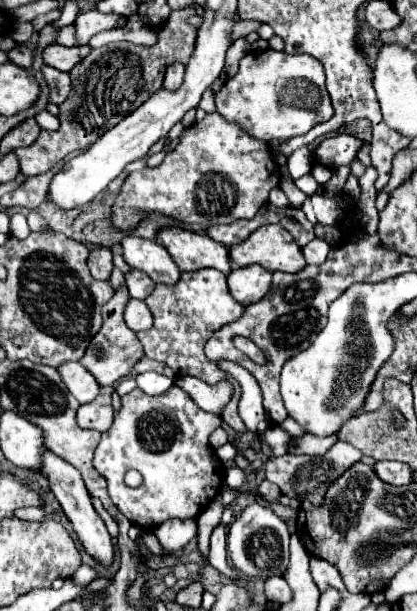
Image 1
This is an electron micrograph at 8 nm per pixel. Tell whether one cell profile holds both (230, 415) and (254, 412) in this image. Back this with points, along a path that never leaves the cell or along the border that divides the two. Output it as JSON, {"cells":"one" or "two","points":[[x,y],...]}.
{"cells":"two","points":[[229,377],[236,379],[242,388],[238,411],[248,430]]}

